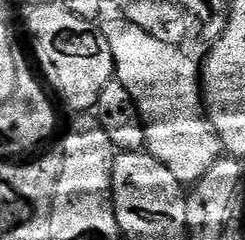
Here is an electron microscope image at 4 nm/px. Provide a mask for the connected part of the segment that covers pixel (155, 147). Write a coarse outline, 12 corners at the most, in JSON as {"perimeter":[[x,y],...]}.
{"perimeter":[[123,16],[105,17],[114,78],[147,153],[185,188],[222,156],[202,70]]}

